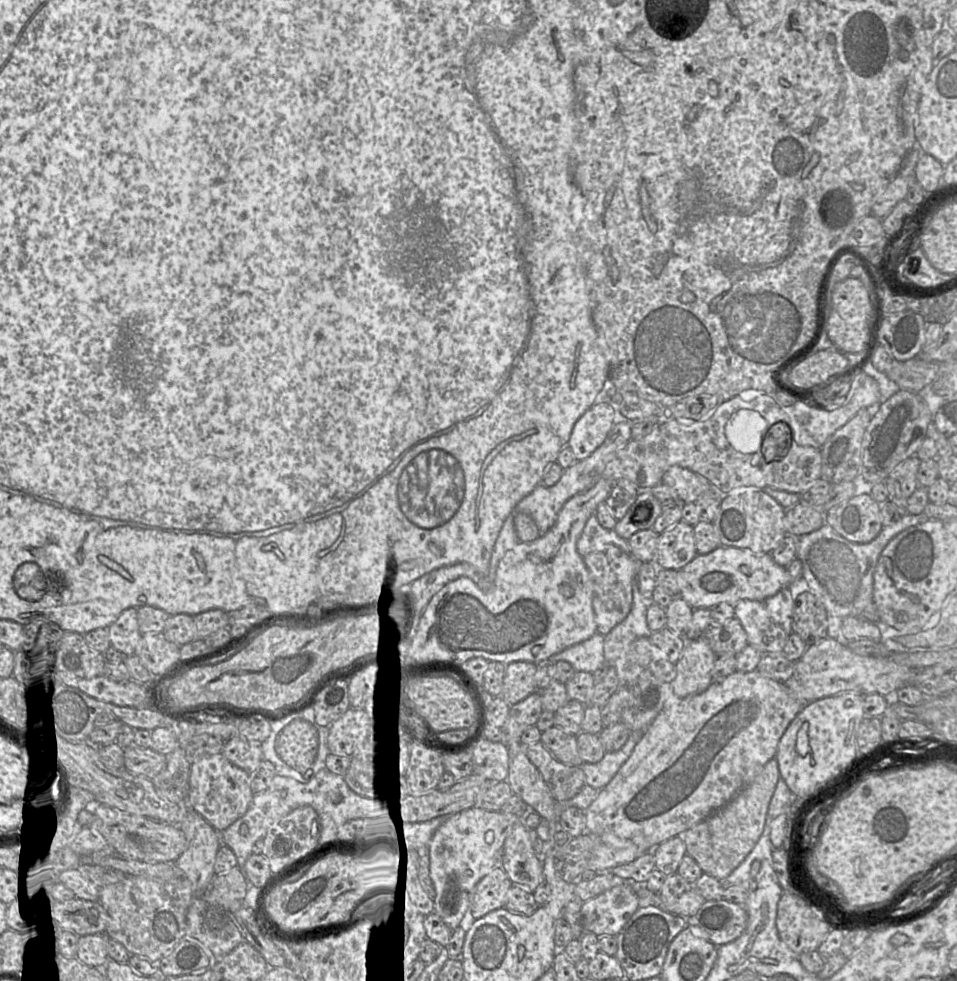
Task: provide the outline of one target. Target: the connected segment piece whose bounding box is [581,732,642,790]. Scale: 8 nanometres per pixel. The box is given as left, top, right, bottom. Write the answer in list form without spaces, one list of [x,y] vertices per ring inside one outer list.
[[[631,732],[628,740],[621,749],[615,752],[606,752],[599,762],[583,762],[581,768],[585,774],[586,784],[596,790],[604,788],[630,757],[641,738],[641,733],[642,732]]]

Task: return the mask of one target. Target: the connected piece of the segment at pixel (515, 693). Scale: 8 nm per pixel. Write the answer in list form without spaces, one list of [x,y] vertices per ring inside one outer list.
[[[526,661],[512,662],[506,665],[502,698],[514,705],[535,692],[536,664]]]

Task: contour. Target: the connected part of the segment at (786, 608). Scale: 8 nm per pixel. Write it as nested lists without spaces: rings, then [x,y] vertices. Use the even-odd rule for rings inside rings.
[[[793,583],[775,595],[762,600],[740,600],[734,605],[734,617],[739,620],[747,635],[748,644],[762,653],[782,653],[792,633],[793,600],[800,587]]]

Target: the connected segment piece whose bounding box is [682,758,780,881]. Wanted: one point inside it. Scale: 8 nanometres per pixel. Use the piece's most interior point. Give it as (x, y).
(719, 843)

